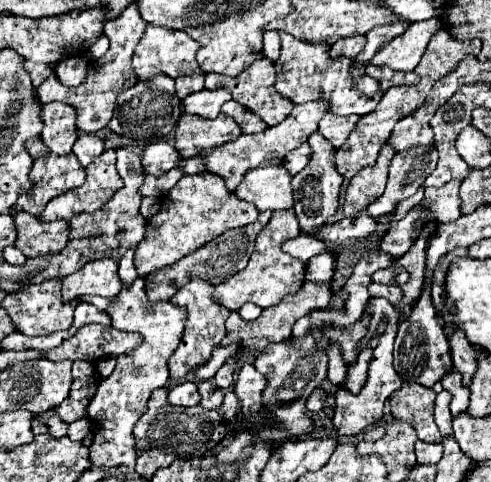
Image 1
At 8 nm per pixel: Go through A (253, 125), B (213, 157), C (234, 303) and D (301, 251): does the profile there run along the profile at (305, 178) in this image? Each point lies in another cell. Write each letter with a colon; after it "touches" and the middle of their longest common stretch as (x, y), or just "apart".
A: apart
B: touches (310, 135)
C: touches (297, 220)
D: touches (306, 235)

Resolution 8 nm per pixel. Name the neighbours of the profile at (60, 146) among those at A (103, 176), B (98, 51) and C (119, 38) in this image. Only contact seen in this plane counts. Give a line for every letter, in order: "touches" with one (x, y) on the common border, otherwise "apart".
A: apart
B: apart
C: touches (69, 105)

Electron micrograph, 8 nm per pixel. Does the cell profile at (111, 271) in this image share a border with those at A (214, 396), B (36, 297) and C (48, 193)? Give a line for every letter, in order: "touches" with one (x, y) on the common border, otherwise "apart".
A: apart
B: touches (62, 299)
C: apart

